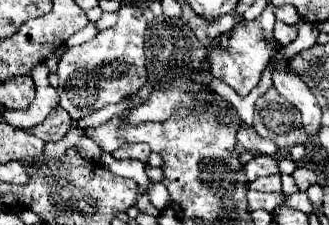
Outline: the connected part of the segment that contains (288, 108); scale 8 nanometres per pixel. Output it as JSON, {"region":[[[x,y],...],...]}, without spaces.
{"region":[[[270,87],[256,101],[254,129],[260,137],[274,141],[280,151],[290,151],[296,143],[308,143],[308,135],[304,133],[304,125],[300,121],[300,111],[294,105],[288,105],[288,101],[284,101],[274,87]]]}

